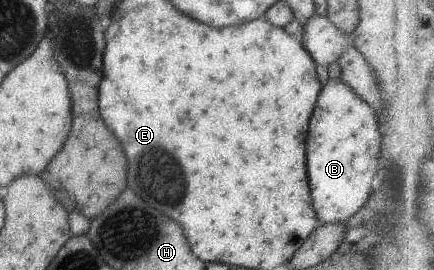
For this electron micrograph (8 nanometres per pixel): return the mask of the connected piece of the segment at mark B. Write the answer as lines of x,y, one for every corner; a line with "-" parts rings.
339,78
328,79
319,90
307,129
305,151
307,183
319,223
345,221
371,193
371,179
379,157
379,131
373,109

